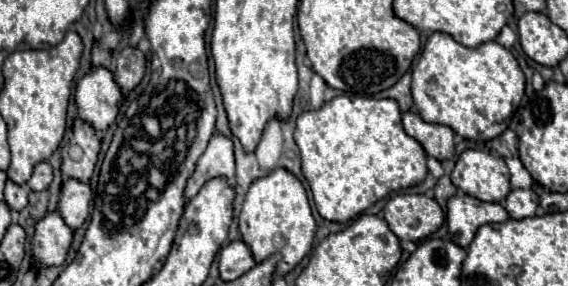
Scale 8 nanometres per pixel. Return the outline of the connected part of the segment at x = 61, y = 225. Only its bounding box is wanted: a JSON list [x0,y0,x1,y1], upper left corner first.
[31,211,73,267]

